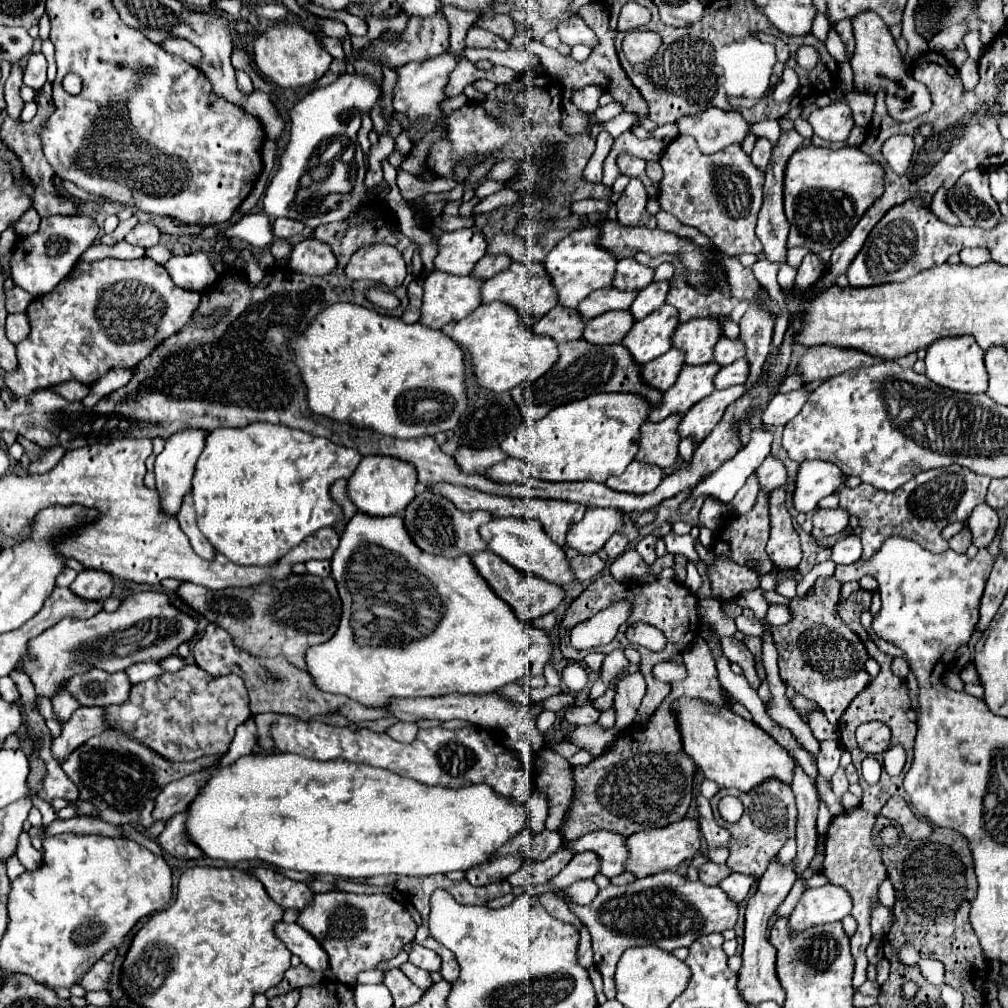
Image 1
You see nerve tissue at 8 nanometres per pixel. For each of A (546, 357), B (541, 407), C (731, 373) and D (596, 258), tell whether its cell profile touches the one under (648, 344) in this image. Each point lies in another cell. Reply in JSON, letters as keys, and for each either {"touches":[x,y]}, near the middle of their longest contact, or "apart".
{"A":"apart","B":{"touches":[631,354]},"C":"apart","D":"apart"}

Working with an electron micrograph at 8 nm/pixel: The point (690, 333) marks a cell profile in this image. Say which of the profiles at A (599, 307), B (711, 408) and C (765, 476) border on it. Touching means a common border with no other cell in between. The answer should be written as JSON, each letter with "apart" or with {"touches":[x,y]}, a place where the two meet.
{"A":"apart","B":"apart","C":"apart"}

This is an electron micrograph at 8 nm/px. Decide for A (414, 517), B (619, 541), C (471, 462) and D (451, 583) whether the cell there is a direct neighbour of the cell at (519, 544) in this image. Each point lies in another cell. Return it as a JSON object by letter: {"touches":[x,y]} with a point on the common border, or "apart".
{"A":{"touches":[480,536]},"B":"apart","C":"apart","D":"apart"}

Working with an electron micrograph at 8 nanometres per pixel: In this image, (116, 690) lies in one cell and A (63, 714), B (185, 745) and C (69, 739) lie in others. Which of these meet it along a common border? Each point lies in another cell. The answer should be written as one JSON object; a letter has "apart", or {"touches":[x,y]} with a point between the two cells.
{"A":{"touches":[70,696]},"B":{"touches":[123,701]},"C":{"touches":[93,705]}}

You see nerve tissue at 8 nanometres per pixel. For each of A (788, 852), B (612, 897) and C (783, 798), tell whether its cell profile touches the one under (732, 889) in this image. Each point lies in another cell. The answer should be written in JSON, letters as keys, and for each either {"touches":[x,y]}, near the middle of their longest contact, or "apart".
{"A":"apart","B":{"touches":[728,894]},"C":{"touches":[746,875]}}

